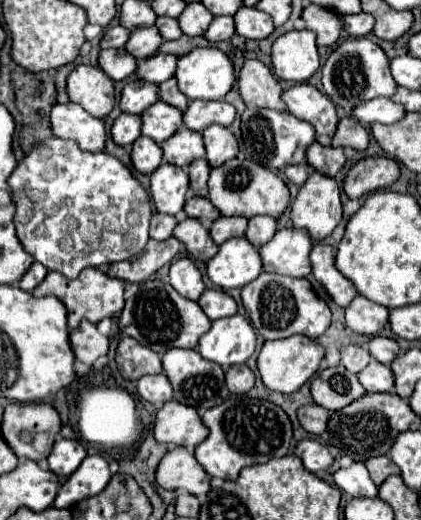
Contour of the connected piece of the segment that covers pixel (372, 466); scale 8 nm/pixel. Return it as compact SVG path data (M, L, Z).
M372 457L366 461L366 467L376 485L382 485L384 479L390 475L400 475L400 469L396 467L396 463L392 463L392 459L388 457Z

